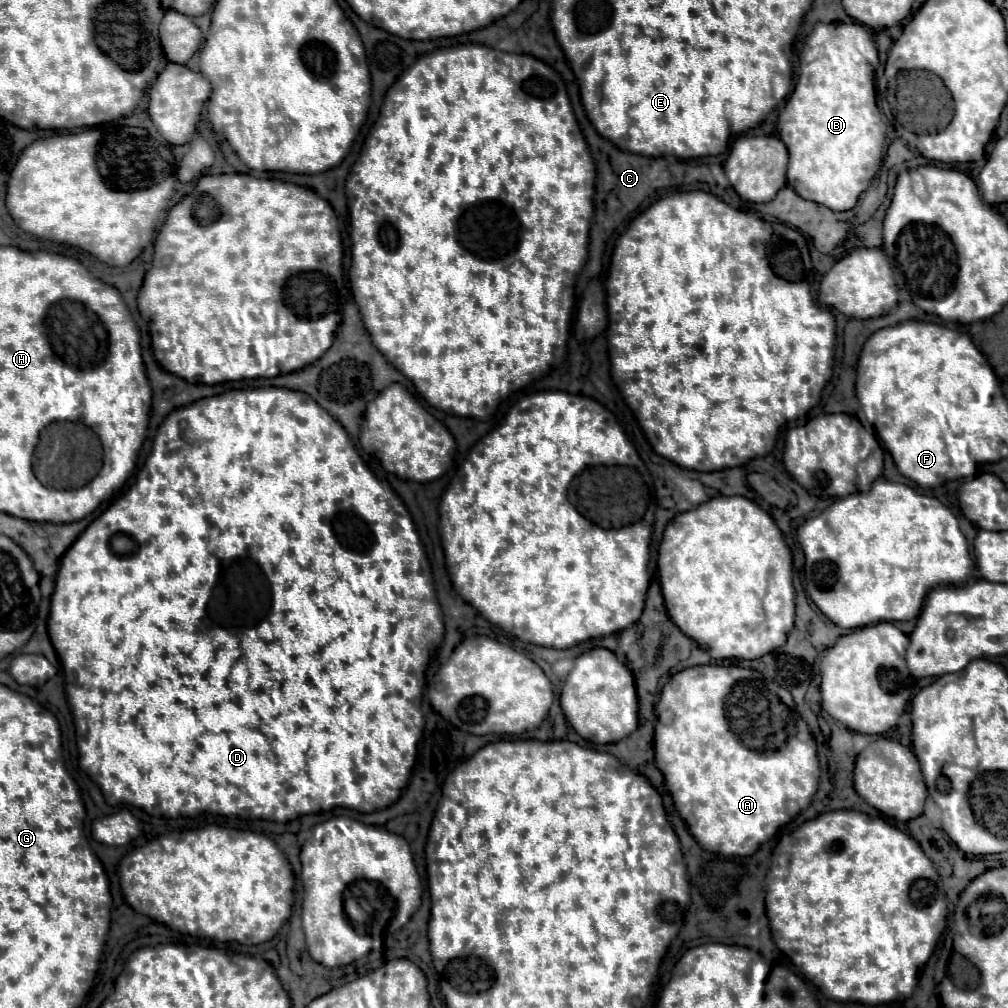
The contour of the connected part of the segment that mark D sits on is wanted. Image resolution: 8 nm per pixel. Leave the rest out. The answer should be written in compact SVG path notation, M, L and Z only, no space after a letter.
M244 388L230 390L212 397L202 398L190 406L176 408L168 414L168 418L158 428L154 438L152 454L146 460L144 468L138 472L136 484L123 494L106 510L102 512L78 540L70 546L62 556L62 564L56 576L56 588L52 594L52 606L48 616L48 634L56 648L58 658L64 668L66 680L66 698L72 708L78 742L78 766L102 788L102 794L110 806L123 804L131 812L129 806L139 808L154 817L168 819L194 818L198 814L222 814L236 816L241 819L262 819L272 822L290 822L304 814L316 814L322 810L332 810L336 806L352 808L358 812L374 812L388 808L394 804L402 790L408 784L414 760L416 760L416 744L421 739L424 727L424 716L420 710L420 700L425 688L425 671L430 660L437 654L438 647L444 636L442 612L436 602L436 592L432 588L432 574L428 560L424 556L420 538L412 524L412 518L398 498L398 494L390 488L388 482L380 482L368 466L356 454L352 442L348 440L346 430L338 420L334 420L324 408L320 408L308 394L288 388Z

